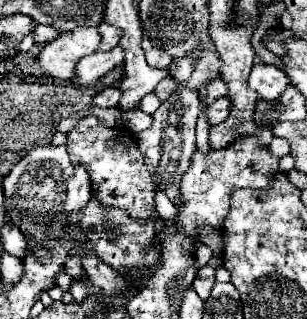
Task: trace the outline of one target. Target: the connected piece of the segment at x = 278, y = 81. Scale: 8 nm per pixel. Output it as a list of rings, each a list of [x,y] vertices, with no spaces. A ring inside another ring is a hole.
[[[255,64],[249,76],[249,86],[259,94],[259,98],[269,102],[281,98],[287,84],[289,78],[273,64]]]

